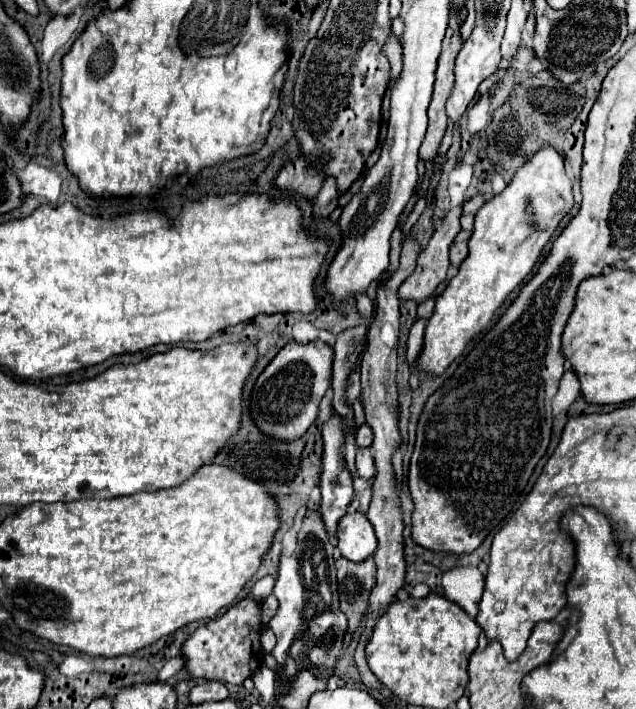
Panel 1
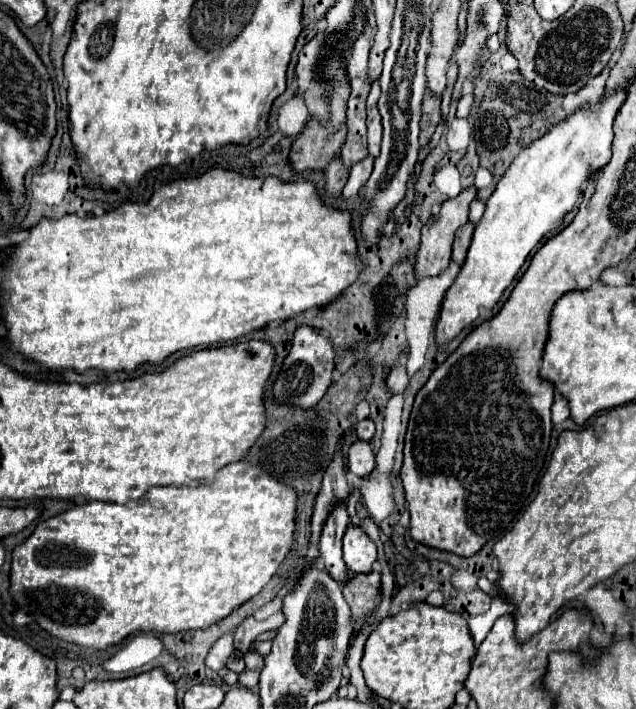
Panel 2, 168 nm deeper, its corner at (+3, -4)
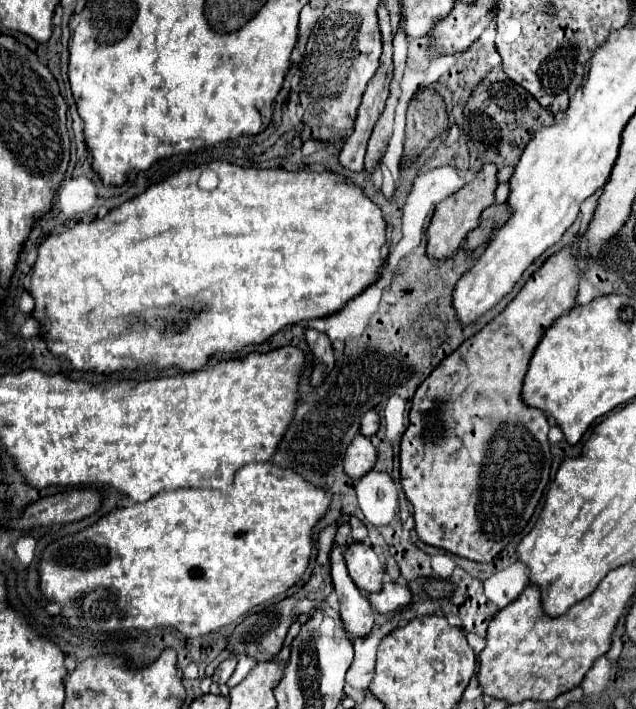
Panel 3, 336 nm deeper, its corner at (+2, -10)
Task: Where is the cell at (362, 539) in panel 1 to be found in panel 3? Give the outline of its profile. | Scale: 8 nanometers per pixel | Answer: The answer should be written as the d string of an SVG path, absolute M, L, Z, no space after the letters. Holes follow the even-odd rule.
M351 543L345 549L345 565L349 569L351 579L359 589L365 589L369 593L381 589L383 579L383 565L379 561L379 555L371 545L365 543Z

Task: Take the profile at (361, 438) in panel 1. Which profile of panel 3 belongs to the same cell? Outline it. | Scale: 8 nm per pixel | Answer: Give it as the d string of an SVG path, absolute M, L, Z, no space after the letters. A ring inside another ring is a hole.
M367 411L361 419L361 435L363 437L373 437L379 429L379 415L375 411Z

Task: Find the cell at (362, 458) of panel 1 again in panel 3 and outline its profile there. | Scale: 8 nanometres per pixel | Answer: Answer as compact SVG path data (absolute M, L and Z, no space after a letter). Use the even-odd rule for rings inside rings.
M357 435L351 441L351 445L347 447L347 453L343 457L345 473L353 479L359 479L375 467L375 459L377 459L377 451L375 451L373 443L367 437Z

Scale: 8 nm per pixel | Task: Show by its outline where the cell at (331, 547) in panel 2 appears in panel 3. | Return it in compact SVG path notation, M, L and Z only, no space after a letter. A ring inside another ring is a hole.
M333 545L331 551L331 579L335 593L339 597L339 613L345 623L347 635L353 637L365 637L369 635L373 627L373 611L365 595L361 595L359 587L351 583L347 575L347 567L343 563L343 549L339 545Z

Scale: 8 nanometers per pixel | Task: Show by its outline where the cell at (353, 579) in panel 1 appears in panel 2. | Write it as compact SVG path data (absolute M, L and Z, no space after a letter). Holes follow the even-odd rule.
M380 573L358 575L342 583L344 599L352 609L352 619L366 617L372 609L376 609L376 595L380 593Z

